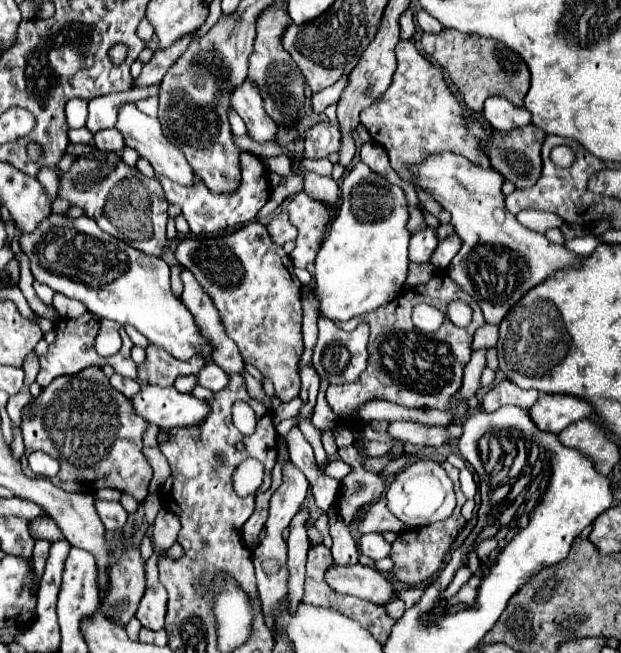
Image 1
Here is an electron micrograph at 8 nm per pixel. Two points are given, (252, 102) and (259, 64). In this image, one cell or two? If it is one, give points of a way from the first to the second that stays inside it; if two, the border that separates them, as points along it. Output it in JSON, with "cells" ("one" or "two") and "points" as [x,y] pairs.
{"cells":"two","points":[[248,77],[252,78],[259,85],[259,90],[264,100],[265,110],[267,111],[267,114],[269,114],[269,116],[278,125]]}

